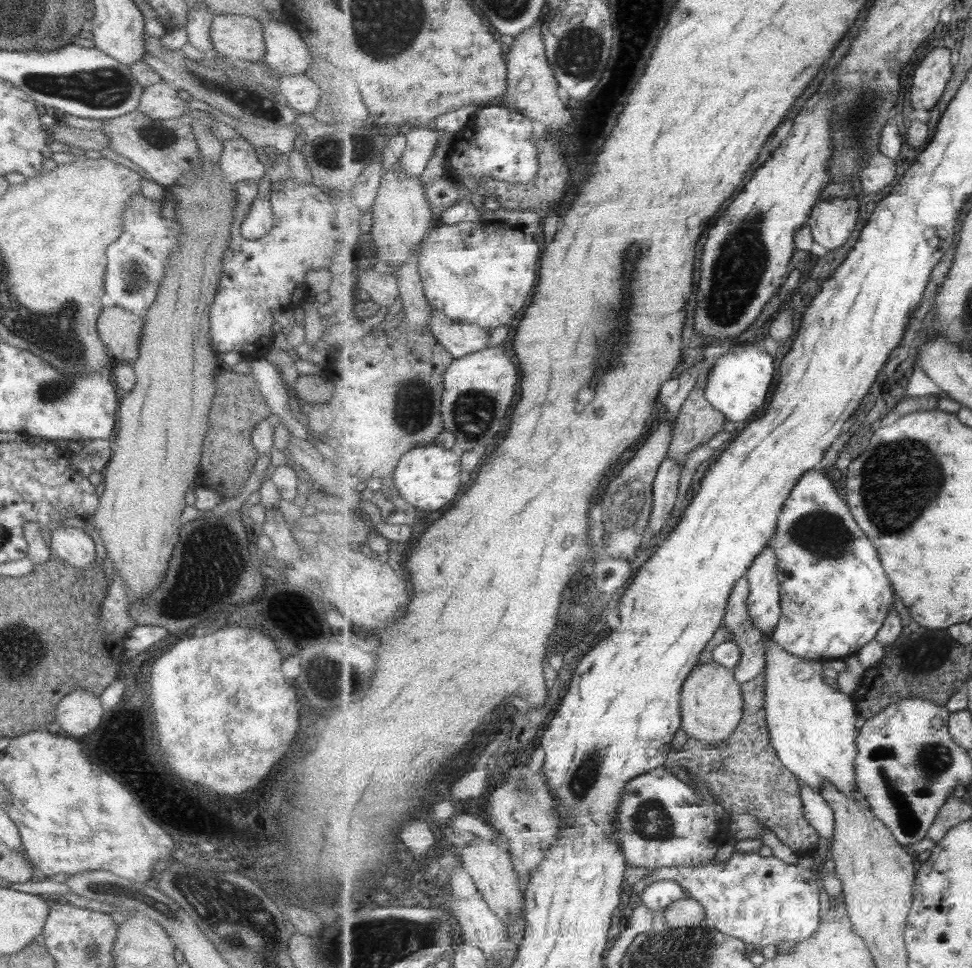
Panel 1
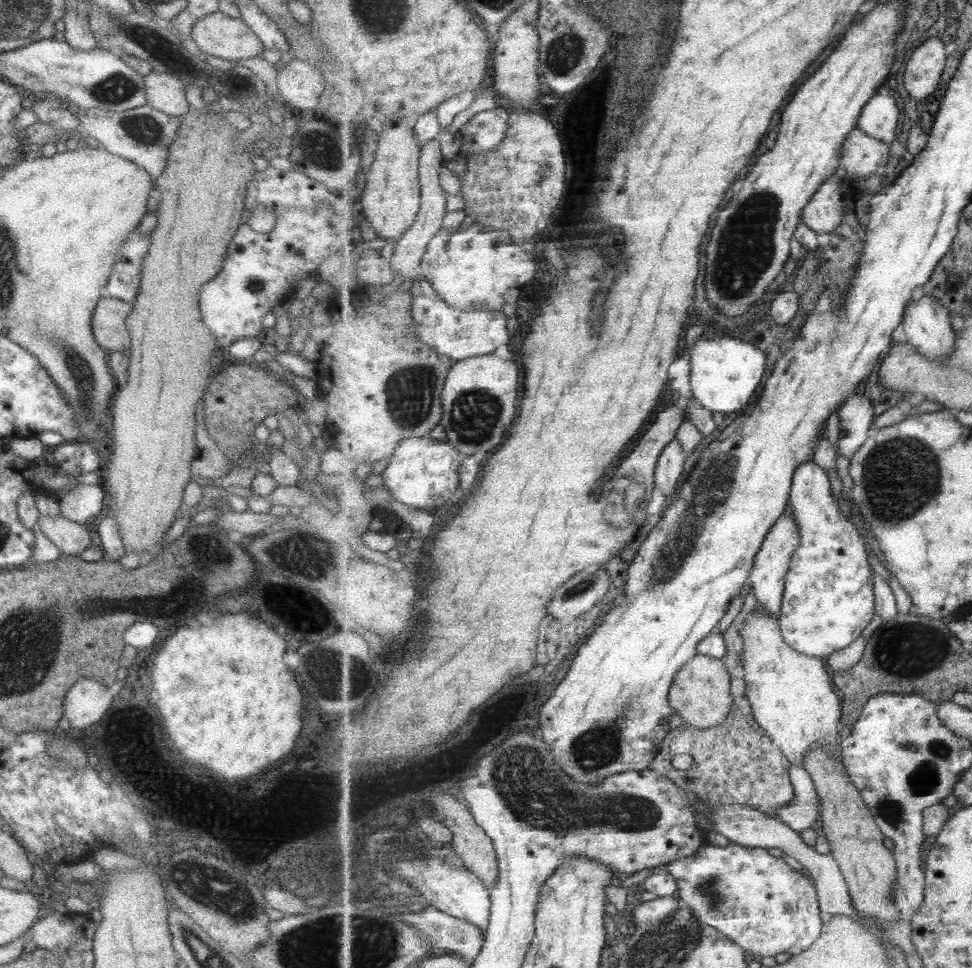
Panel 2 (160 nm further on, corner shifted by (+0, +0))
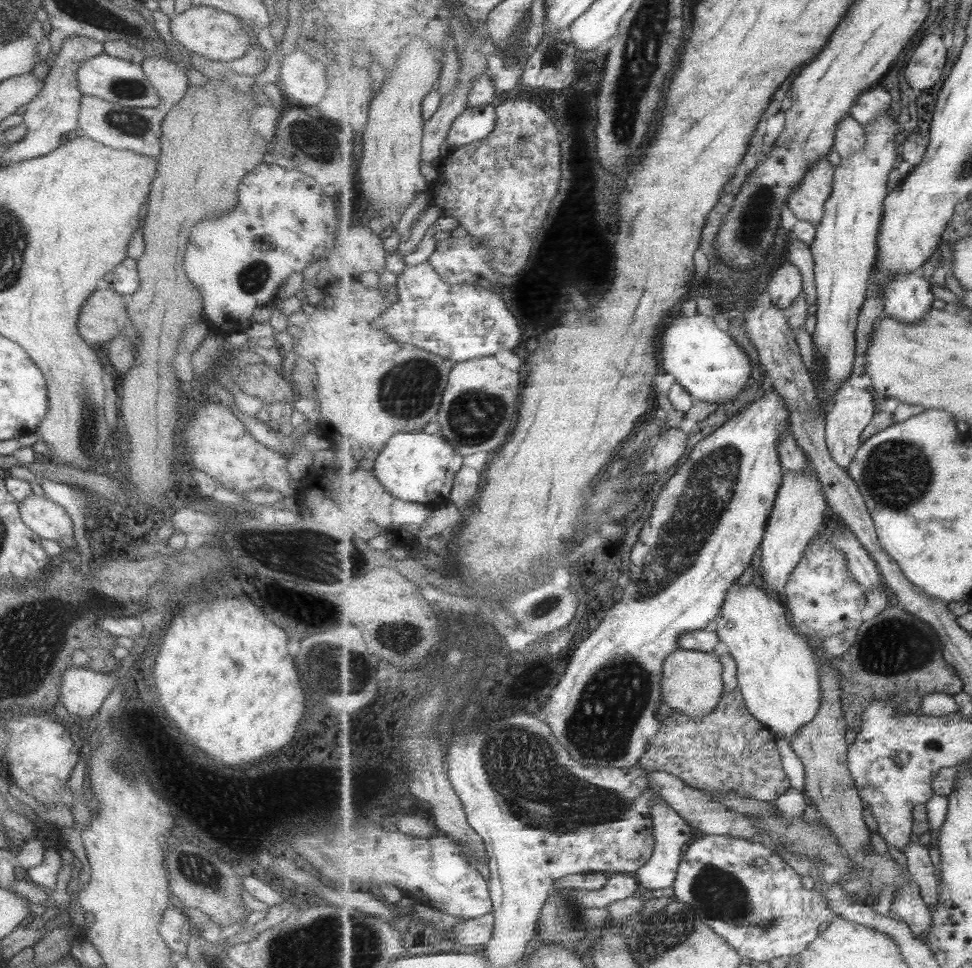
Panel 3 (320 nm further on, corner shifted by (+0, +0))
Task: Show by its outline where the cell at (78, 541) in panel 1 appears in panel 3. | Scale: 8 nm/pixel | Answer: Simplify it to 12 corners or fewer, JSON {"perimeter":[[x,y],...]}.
{"perimeter":[[31,493],[18,504],[40,539],[72,538],[72,520],[55,502]]}

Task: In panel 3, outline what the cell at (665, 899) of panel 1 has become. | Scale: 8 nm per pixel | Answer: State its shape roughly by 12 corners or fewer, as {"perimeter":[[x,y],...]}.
{"perimeter":[[656,794],[656,848],[636,872],[651,891],[674,886],[683,846],[699,835]]}

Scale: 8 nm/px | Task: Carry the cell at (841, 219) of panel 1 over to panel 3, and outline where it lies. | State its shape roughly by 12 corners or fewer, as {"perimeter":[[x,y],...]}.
{"perimeter":[[818,158],[792,190],[788,208],[818,227],[836,168]]}

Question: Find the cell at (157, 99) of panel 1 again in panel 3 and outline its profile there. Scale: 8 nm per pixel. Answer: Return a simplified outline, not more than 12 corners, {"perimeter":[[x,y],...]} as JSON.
{"perimeter":[[144,56],[147,82],[169,106],[189,88],[169,59]]}

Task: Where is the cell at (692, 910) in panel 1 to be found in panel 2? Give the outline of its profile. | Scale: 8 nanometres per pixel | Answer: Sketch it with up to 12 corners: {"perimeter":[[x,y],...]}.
{"perimeter":[[677,896],[641,901],[632,912],[634,927],[661,926],[683,904]]}

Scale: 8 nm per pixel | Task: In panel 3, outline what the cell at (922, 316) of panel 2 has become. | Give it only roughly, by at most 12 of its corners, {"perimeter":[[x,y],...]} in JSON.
{"perimeter":[[897,273],[885,286],[883,314],[920,321],[933,304],[931,282]]}

